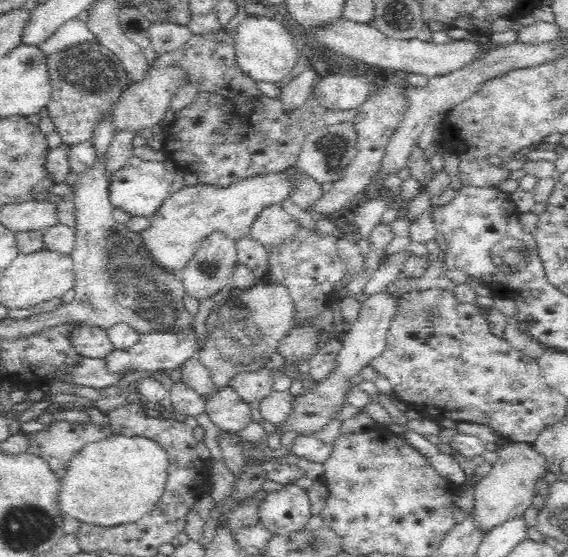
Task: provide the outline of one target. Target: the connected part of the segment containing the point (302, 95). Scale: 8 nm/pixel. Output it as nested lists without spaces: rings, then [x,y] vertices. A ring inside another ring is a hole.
[[[307,68],[295,78],[286,80],[285,85],[281,87],[282,94],[278,98],[283,108],[282,115],[289,118],[294,110],[305,105],[311,97],[313,82],[317,75],[316,70]]]

